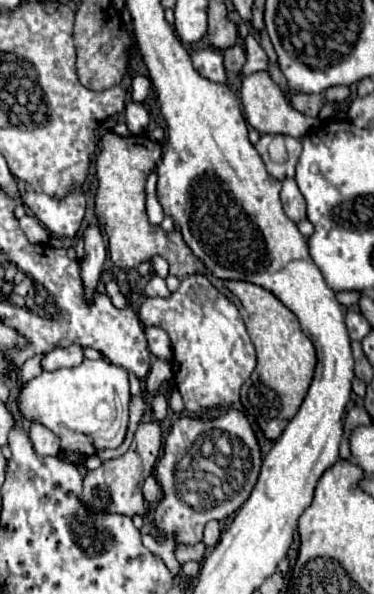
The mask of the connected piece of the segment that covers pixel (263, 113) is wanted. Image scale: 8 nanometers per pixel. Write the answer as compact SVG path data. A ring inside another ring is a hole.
M255 72L243 78L241 86L241 102L245 108L245 118L251 128L255 128L259 134L283 134L293 138L303 138L319 128L319 118L307 118L299 114L287 100L283 98L281 88L269 78L267 72Z

